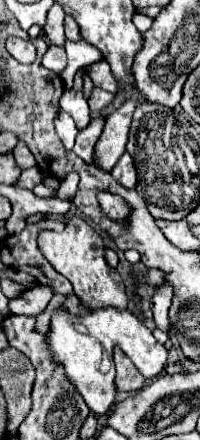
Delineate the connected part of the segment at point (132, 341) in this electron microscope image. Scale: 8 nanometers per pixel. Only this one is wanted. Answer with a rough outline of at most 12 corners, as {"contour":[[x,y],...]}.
{"contour":[[60,307],[48,345],[90,411],[116,403],[112,349],[148,379],[166,347],[126,309]]}

